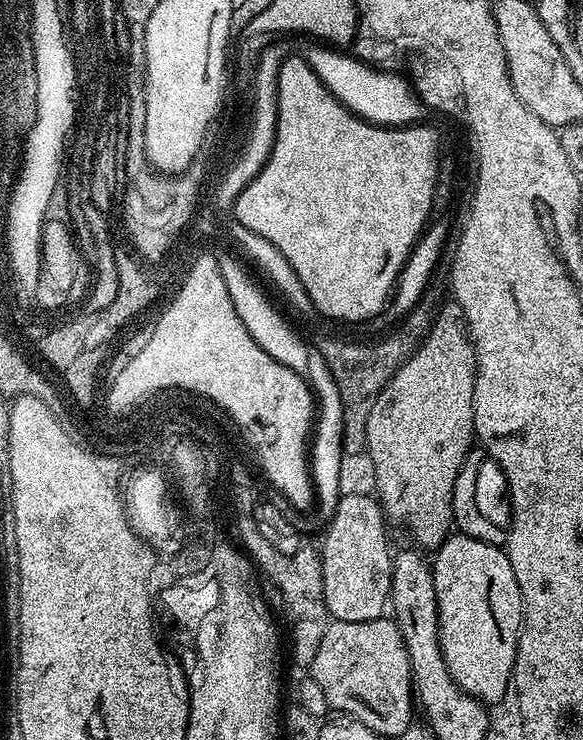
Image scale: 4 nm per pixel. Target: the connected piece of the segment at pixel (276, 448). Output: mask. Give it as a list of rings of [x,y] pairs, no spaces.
[[[210,255],[196,265],[186,289],[180,291],[180,300],[159,323],[155,338],[134,359],[132,368],[126,369],[125,377],[118,380],[115,390],[118,402],[115,407],[124,408],[128,400],[140,400],[140,392],[148,393],[148,388],[160,388],[160,384],[188,384],[188,388],[208,392],[208,396],[220,400],[220,404],[228,404],[228,408],[236,412],[236,420],[244,424],[246,431],[252,432],[252,440],[256,440],[256,448],[260,448],[260,456],[264,456],[266,480],[278,491],[284,492],[285,498],[294,507],[308,508],[311,504],[313,507],[314,476],[312,480],[308,473],[308,440],[310,444],[310,433],[314,428],[314,393],[305,377],[282,366],[282,362],[276,362],[247,333],[230,300],[229,291],[219,273],[218,262],[212,264],[213,261]]]

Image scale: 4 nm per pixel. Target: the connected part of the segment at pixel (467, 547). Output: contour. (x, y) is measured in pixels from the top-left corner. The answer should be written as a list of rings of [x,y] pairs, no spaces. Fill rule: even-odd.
[[[459,534],[449,535],[448,539],[435,549],[431,566],[434,590],[438,598],[442,658],[446,658],[452,680],[459,688],[481,704],[493,706],[492,704],[498,703],[507,692],[509,695],[524,615],[518,578],[514,578],[514,566],[510,566],[508,553],[501,545],[478,542],[478,538]]]

